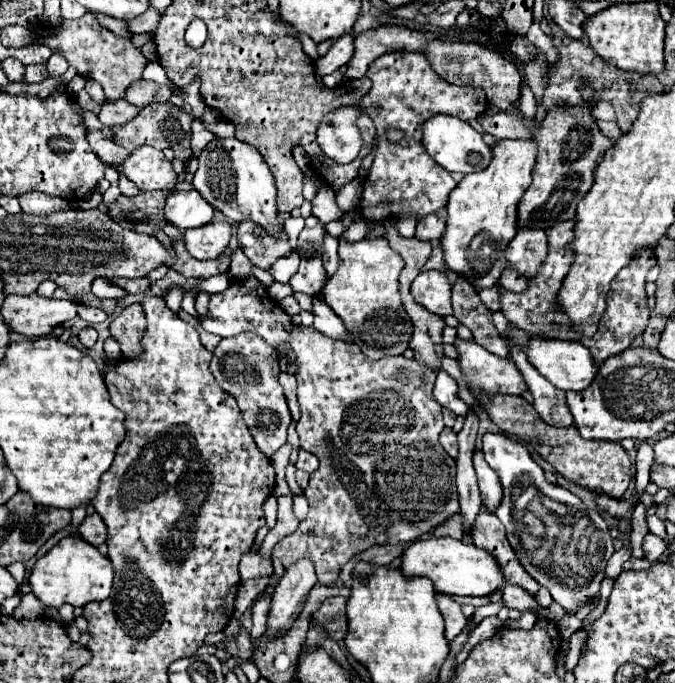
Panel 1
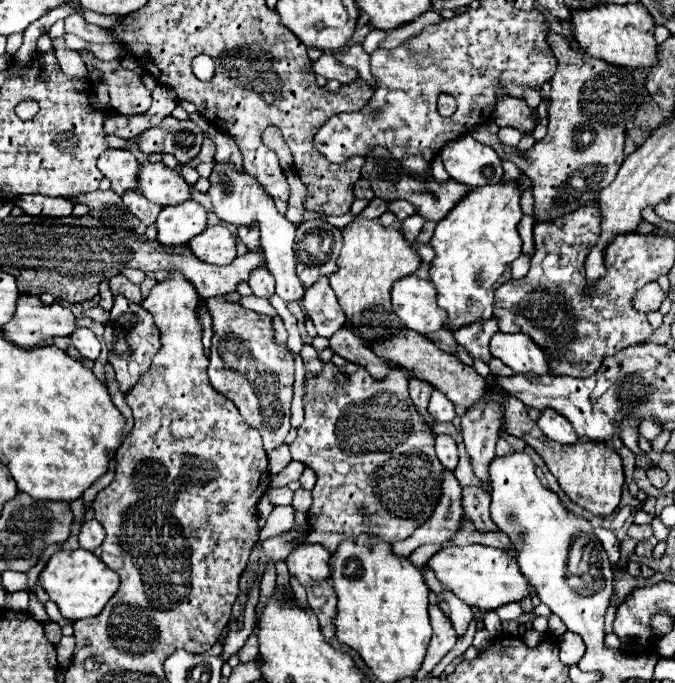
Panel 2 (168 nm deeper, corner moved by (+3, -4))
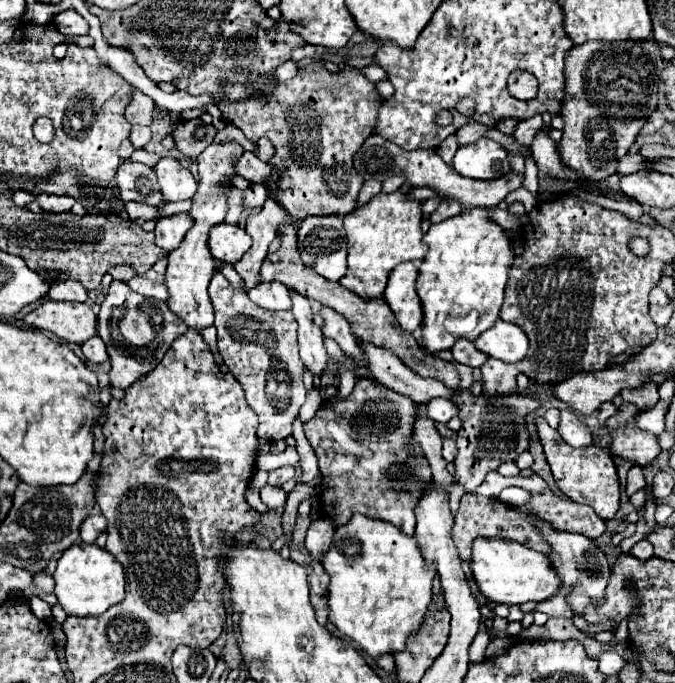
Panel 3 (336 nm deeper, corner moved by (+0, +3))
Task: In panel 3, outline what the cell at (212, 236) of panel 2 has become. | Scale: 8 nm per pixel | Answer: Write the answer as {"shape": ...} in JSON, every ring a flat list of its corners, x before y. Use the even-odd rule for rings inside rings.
{"shape":[[221,223,211,229,209,247,215,259,235,265,251,247,251,237,239,225]]}

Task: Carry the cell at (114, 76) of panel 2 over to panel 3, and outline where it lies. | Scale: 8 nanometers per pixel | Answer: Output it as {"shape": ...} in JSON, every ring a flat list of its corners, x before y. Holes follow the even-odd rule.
{"shape":[[141,91,133,93,133,101,127,105,125,117,129,123,137,123,137,125,151,125,153,121,153,111,155,111,155,103,151,97,143,95]]}

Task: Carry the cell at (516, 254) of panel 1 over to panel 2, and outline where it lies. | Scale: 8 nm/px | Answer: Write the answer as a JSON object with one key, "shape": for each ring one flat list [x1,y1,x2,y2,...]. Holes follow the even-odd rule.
{"shape":[[524,216,518,224,518,232,520,232,520,238,524,242,524,256,532,258,534,256,534,218,532,216]]}

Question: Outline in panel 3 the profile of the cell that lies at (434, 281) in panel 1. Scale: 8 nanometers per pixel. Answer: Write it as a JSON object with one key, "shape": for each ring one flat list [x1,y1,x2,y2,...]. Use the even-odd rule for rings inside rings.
{"shape":[[401,263,389,273,387,287,383,291,385,303,395,313,399,325,405,331,417,331,421,325,421,303,415,293,417,269,413,263]]}

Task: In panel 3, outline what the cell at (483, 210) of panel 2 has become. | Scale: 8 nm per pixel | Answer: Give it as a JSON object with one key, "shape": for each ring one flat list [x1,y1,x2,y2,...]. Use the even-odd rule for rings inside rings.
{"shape":[[471,209,457,217,445,219,425,233,423,243,429,247,417,275,417,295,423,307,423,335,419,345,425,353,437,355,439,351,453,349,455,341,469,339,475,341,483,331,487,331,497,319,503,303,503,289,507,283,507,269,511,267,515,255,507,233,487,219,489,209]]}

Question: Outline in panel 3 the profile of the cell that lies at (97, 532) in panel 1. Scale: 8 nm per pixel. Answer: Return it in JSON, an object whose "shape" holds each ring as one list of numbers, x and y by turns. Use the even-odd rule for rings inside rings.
{"shape":[[89,515,81,525,81,541,95,543,95,539,105,531,105,517,103,515]]}

